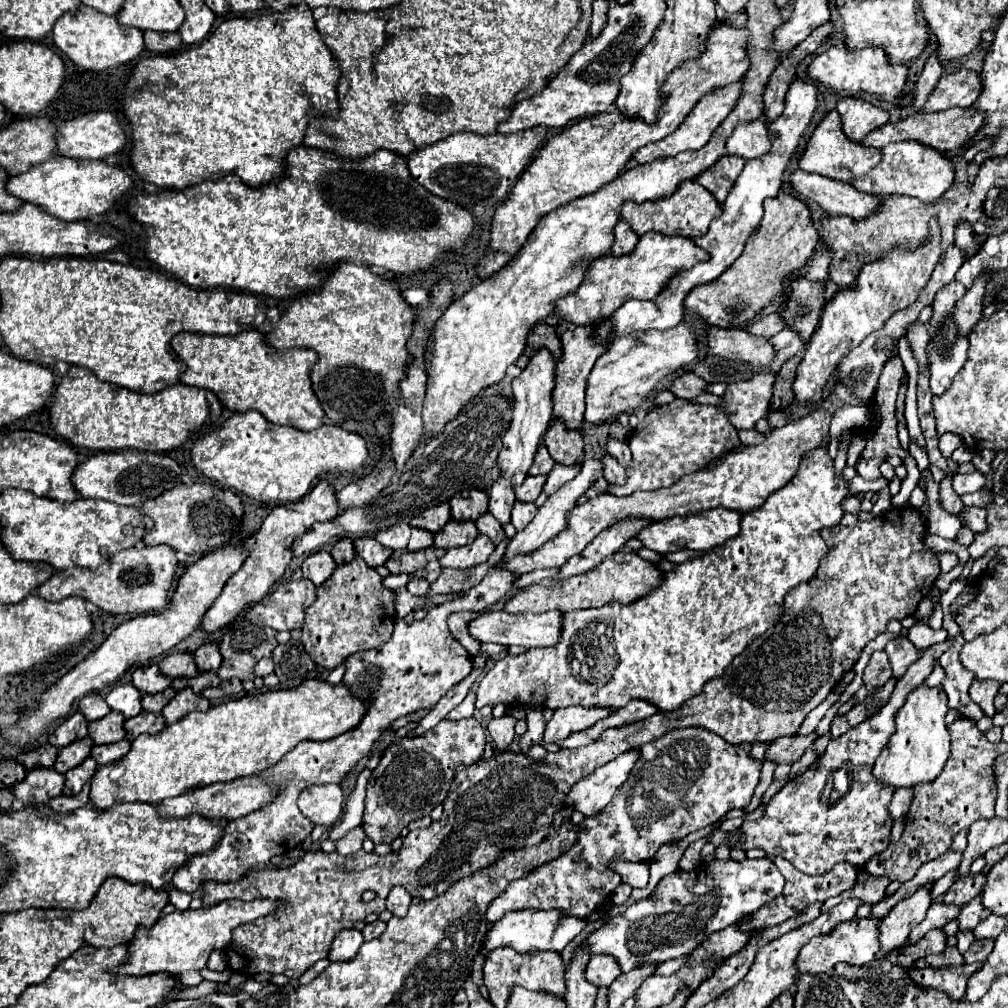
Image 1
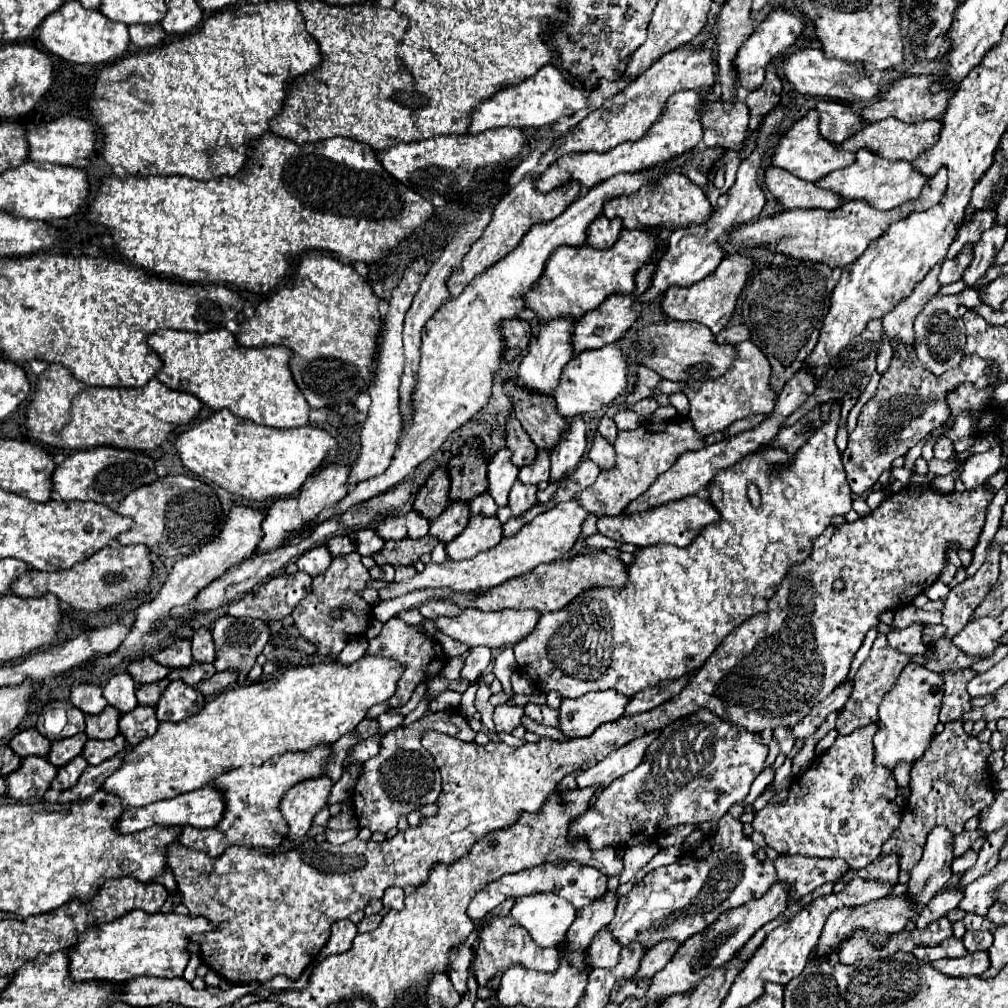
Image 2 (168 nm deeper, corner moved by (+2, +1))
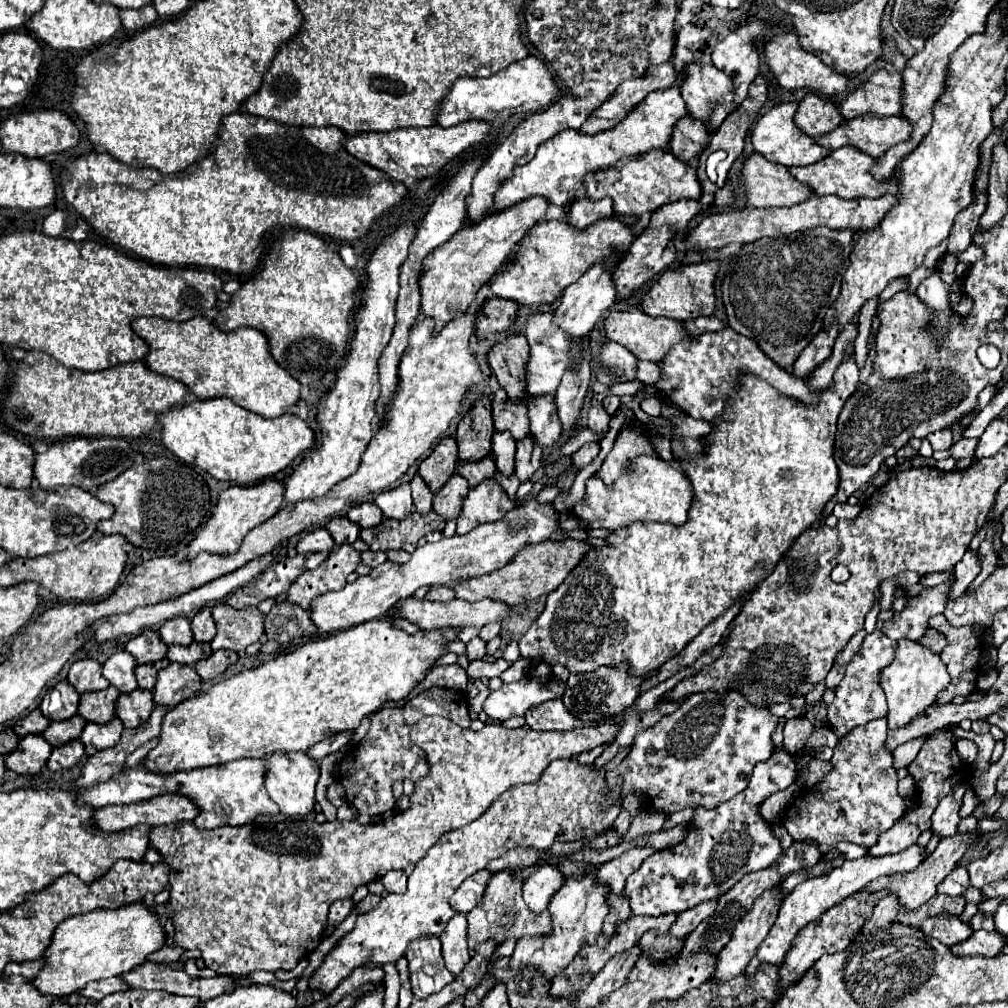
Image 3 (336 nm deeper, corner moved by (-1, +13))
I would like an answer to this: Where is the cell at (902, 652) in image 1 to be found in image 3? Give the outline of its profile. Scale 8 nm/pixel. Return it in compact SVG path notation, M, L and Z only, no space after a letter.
M943 583L943 585L921 591L917 597L911 597L907 607L901 613L897 613L893 619L883 623L881 631L885 631L885 635L897 641L899 639L919 641L927 631L927 621L933 615L943 613L947 605L949 587L951 583Z

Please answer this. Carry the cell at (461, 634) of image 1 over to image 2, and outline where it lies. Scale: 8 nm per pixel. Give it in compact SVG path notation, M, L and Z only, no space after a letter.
M432 599L432 601L426 601L422 607L420 607L420 613L426 617L426 619L436 619L440 615L444 617L454 617L460 613L460 607L456 607L454 603L450 601L442 601L442 599Z

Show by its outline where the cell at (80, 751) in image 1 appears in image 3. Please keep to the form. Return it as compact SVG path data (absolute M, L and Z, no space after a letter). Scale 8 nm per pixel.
M75 715L73 719L67 719L67 721L61 721L61 723L51 723L47 729L45 729L45 739L53 745L53 747L61 747L65 743L71 743L75 739L79 739L83 727L87 725L85 719L81 719L81 715Z

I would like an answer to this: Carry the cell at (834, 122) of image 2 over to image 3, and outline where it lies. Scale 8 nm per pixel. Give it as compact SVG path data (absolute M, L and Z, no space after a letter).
M807 93L801 103L799 103L799 111L797 111L797 125L813 137L821 137L833 129L837 129L843 123L843 115L839 113L839 107L829 101L823 99L815 93Z

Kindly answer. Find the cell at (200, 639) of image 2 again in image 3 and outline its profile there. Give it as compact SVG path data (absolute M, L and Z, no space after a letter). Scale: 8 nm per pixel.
M201 609L193 621L191 621L191 631L195 635L195 641L199 643L211 643L215 637L215 623L211 617L211 609Z

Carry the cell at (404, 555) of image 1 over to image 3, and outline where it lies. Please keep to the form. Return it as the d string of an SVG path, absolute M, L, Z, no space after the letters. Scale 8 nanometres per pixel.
M413 511L407 519L395 521L385 519L381 525L371 529L361 529L361 539L373 549L373 551L389 551L389 549L403 549L413 553L417 547L417 541L425 537L431 531L443 531L445 521L431 511L429 515L421 515Z

